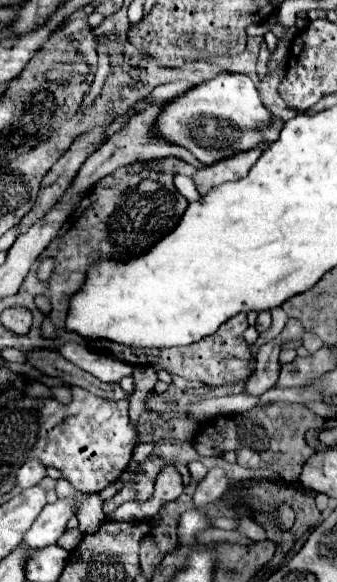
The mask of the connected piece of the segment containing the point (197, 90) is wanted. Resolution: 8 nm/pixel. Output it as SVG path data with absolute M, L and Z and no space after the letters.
M223 72L167 102L159 112L151 134L189 150L203 164L213 164L259 144L259 126L269 122L269 118L271 114L263 106L251 78L239 72Z

